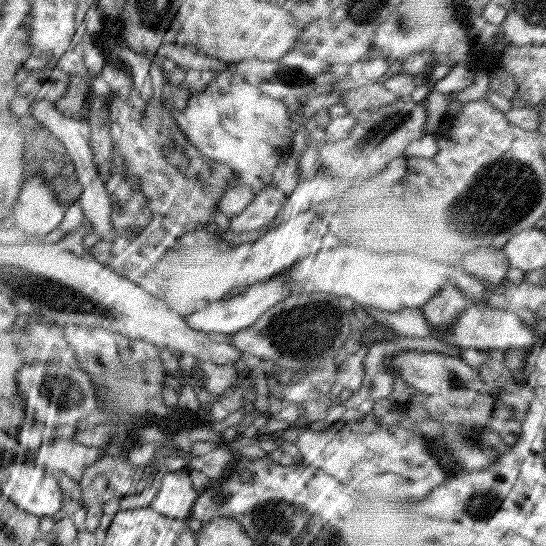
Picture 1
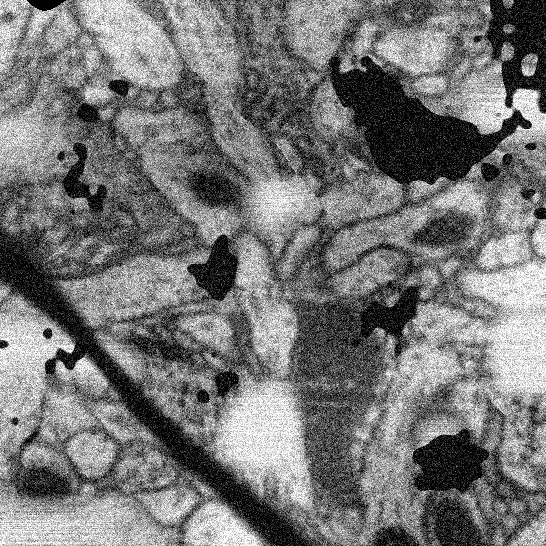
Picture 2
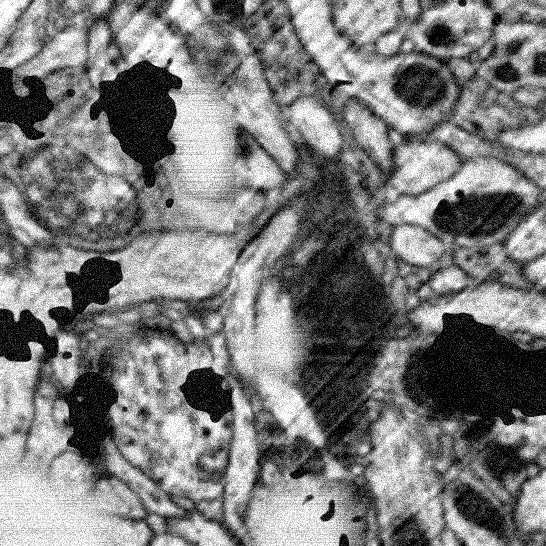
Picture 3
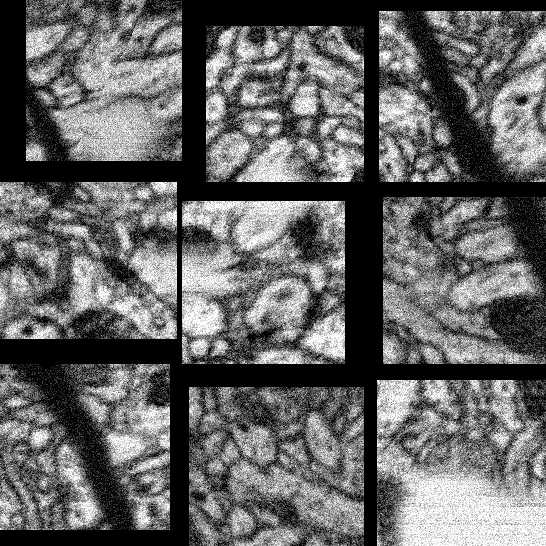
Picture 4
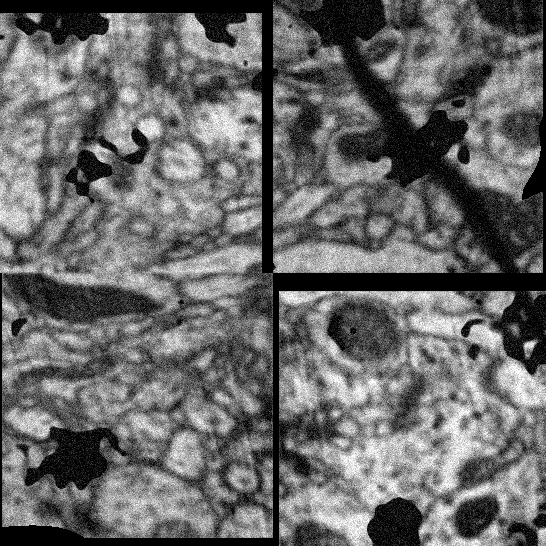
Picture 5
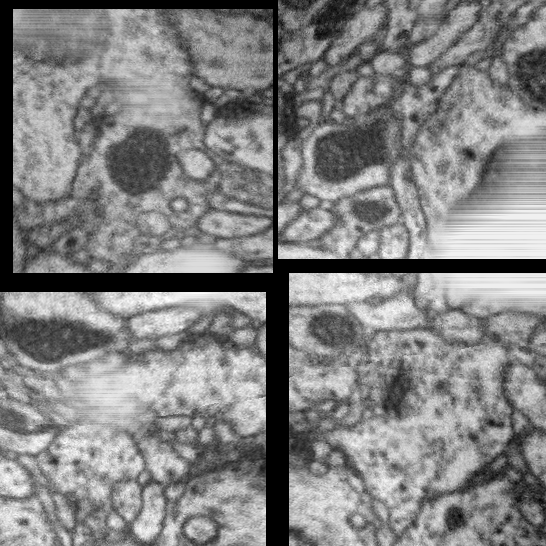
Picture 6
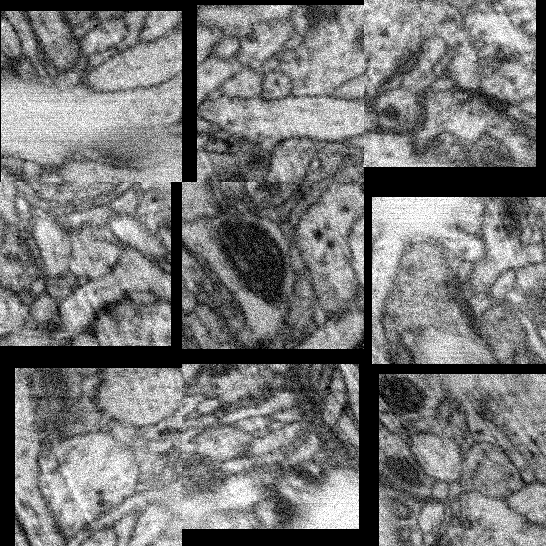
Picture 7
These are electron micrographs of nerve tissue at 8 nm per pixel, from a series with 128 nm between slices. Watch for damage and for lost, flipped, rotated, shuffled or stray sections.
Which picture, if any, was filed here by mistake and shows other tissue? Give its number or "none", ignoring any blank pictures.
none

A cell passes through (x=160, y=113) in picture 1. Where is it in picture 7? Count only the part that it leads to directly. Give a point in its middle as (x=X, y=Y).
(x=164, y=209)

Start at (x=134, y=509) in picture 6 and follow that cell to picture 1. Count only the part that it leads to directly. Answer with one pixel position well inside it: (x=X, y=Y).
(x=105, y=487)

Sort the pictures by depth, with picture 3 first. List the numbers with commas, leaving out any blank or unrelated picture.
3, 2, 7, 4, 1, 5, 6

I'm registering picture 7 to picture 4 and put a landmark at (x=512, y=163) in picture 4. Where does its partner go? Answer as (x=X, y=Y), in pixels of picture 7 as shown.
(x=341, y=309)

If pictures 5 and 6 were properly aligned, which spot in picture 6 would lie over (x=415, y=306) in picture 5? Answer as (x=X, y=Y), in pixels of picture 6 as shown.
(x=377, y=305)

